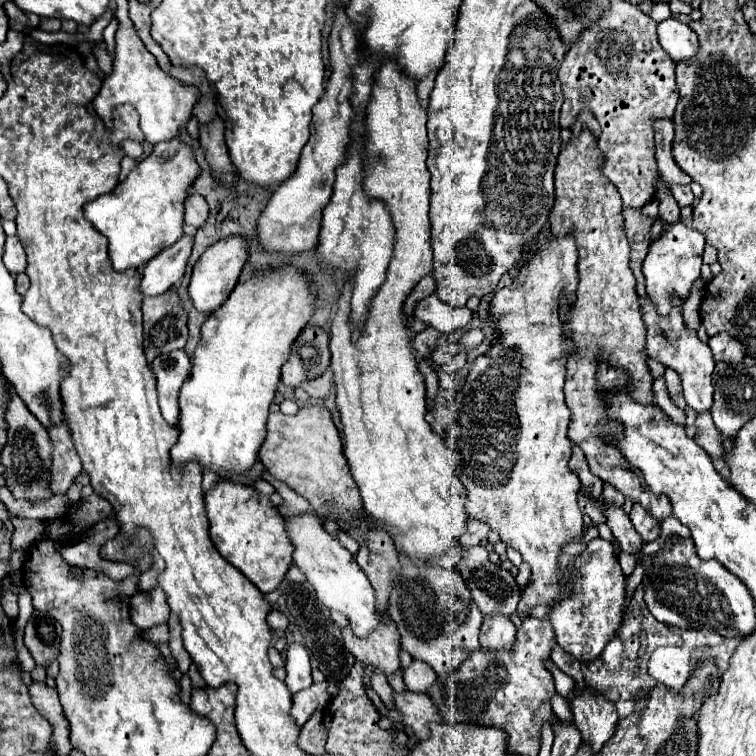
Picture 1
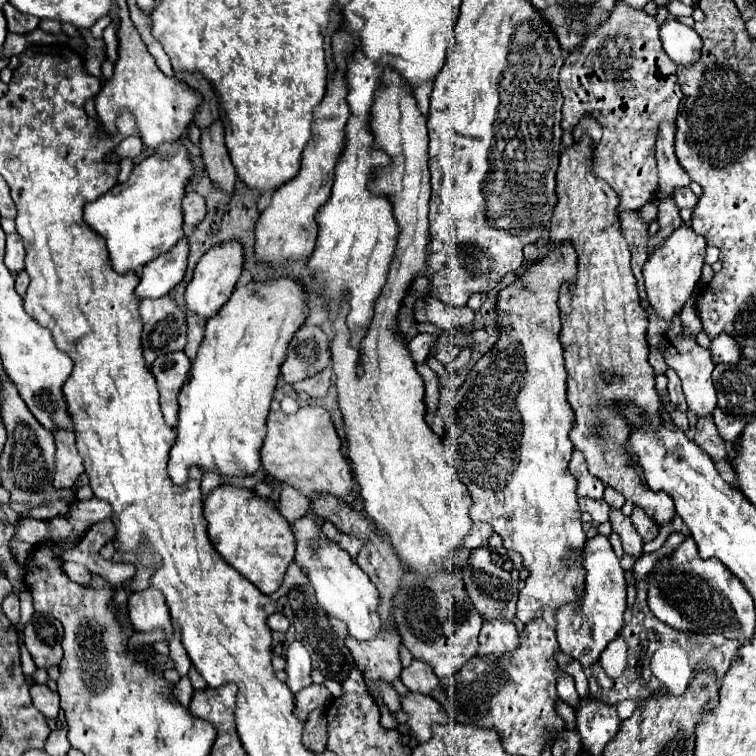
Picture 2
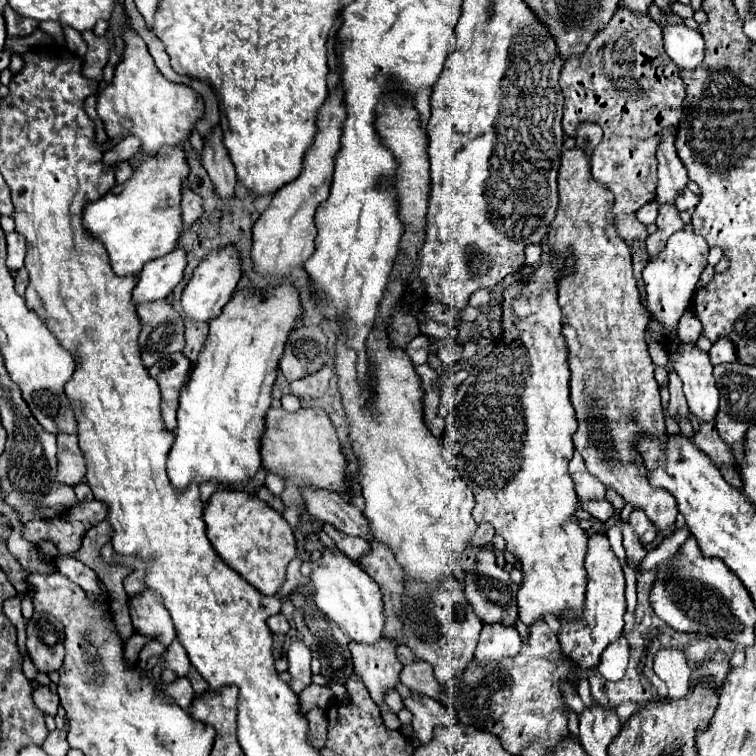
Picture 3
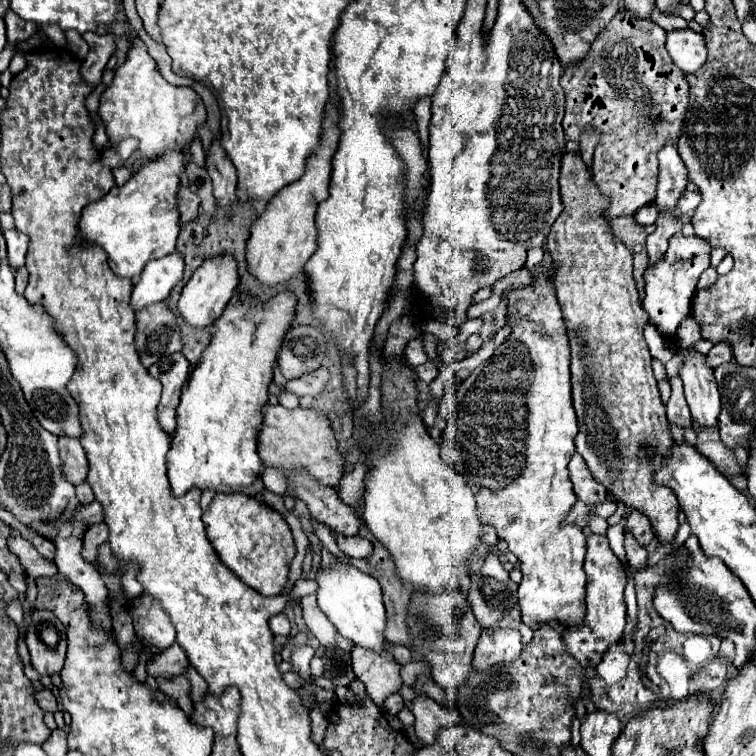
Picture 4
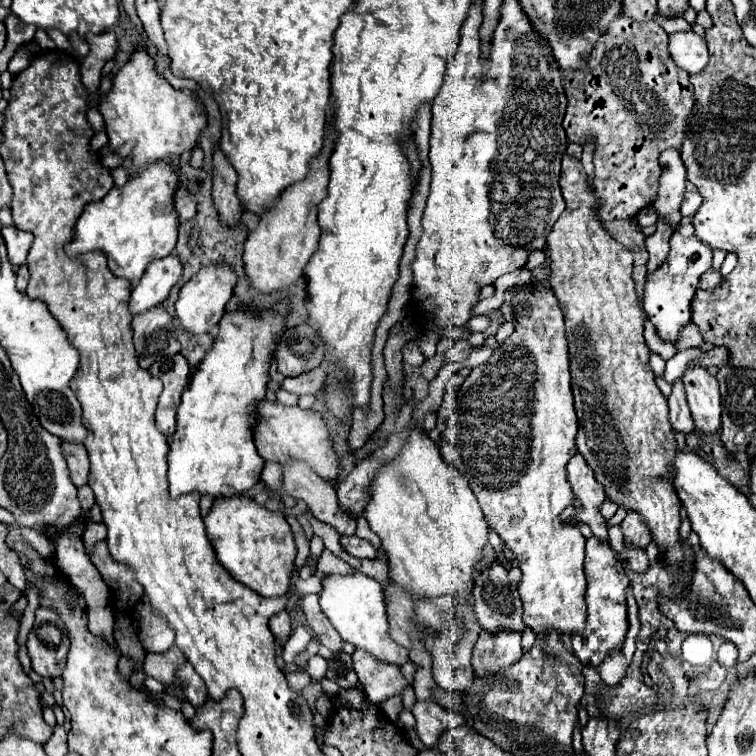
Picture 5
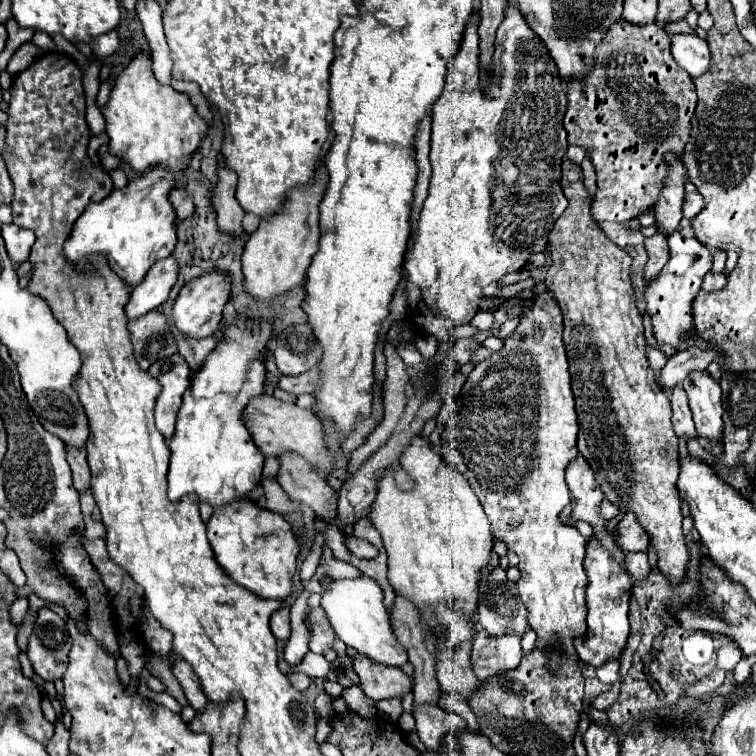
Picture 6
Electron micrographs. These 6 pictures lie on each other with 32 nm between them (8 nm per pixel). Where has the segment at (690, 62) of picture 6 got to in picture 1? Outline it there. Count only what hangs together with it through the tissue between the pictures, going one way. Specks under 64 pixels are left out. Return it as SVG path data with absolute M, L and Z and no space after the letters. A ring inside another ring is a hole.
M668 18L658 24L658 40L674 62L686 62L694 58L700 48L696 32L676 18Z

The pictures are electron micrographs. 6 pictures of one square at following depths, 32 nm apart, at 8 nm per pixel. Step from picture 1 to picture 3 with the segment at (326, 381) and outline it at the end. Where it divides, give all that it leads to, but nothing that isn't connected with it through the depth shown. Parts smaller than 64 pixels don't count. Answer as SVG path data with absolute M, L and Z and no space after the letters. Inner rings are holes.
M324 366L324 368L320 368L318 372L314 372L314 374L310 374L310 376L304 376L304 378L300 378L300 380L290 382L290 390L292 390L296 396L308 394L308 396L312 396L312 398L318 398L318 396L322 396L322 394L326 392L330 378L332 378L332 370L330 370L328 366Z

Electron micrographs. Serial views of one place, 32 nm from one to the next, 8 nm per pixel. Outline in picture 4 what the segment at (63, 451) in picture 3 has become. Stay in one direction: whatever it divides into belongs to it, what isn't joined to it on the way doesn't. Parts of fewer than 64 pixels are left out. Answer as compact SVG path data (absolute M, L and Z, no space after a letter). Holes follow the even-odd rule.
M60 438L58 444L60 444L60 454L62 454L62 460L64 460L68 480L74 486L86 482L88 458L86 458L86 452L84 452L82 444L78 440L66 440L66 438Z

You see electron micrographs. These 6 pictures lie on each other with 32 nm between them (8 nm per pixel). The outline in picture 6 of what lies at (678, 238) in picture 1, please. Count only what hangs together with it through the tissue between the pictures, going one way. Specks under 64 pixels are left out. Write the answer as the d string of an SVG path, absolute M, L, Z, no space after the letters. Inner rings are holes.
M680 232L668 236L670 260L660 272L658 280L646 286L646 312L652 318L654 338L660 346L672 346L678 352L678 346L694 334L694 318L692 318L692 302L696 294L702 290L702 278L710 272L712 256L706 246L702 246L696 238L684 238Z

